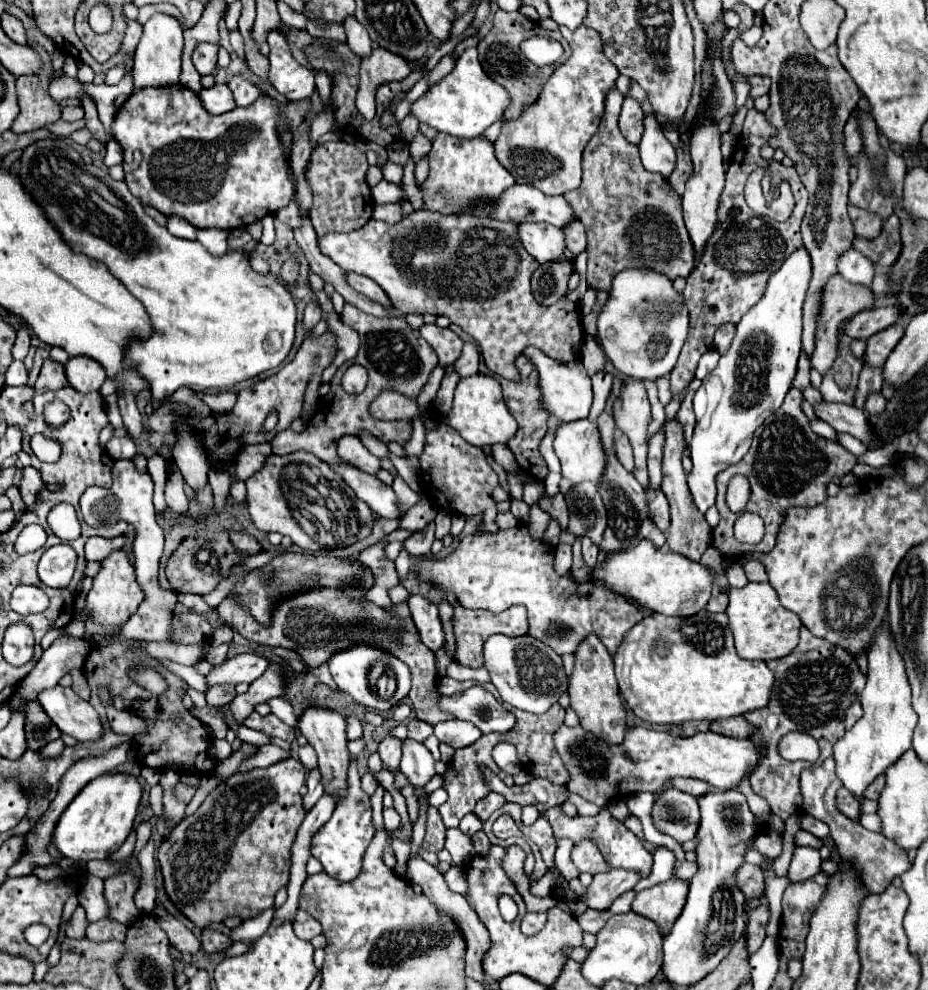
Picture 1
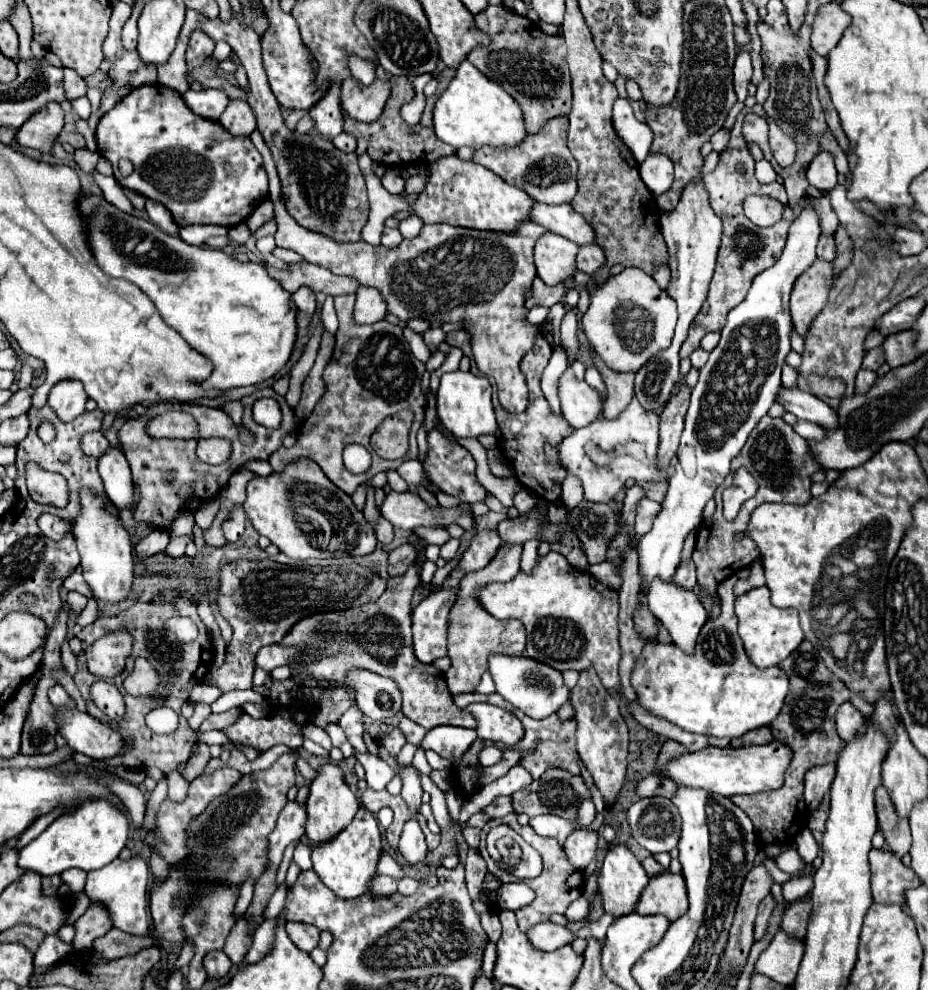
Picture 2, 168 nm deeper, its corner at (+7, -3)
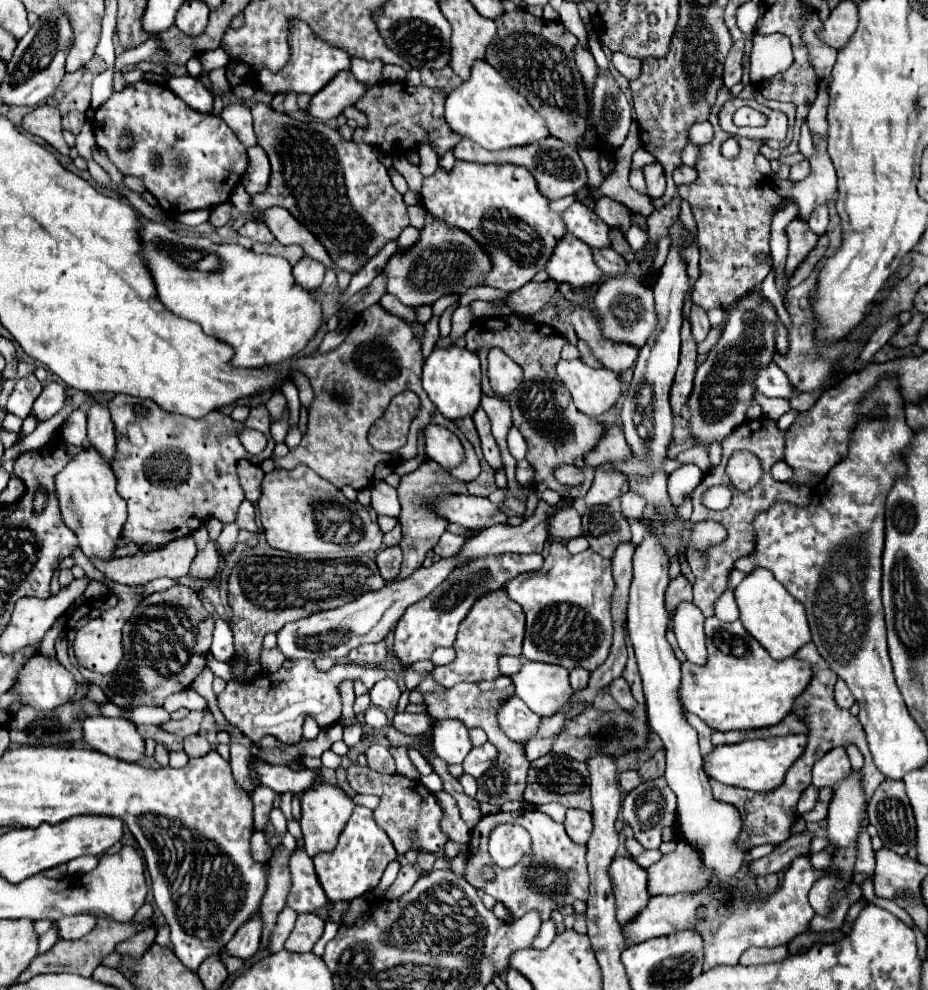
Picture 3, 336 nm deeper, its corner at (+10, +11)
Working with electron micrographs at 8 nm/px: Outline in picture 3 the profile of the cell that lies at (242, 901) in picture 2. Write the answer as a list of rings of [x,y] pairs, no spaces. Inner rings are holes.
[[[255,831],[251,837],[252,857],[255,861],[268,862],[272,855],[272,849],[266,841],[262,831]]]

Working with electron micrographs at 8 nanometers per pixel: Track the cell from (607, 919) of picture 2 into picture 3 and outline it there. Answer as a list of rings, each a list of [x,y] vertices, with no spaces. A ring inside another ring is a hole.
[[[551,919],[551,921],[545,921],[543,925],[541,925],[541,929],[539,929],[539,933],[537,933],[537,937],[533,939],[535,943],[533,943],[533,949],[547,949],[549,945],[551,945],[551,941],[555,939],[555,921]]]

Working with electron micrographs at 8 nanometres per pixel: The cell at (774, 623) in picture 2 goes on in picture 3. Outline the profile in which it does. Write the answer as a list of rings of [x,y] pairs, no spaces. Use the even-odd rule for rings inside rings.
[[[755,569],[751,575],[747,575],[735,589],[735,599],[741,611],[741,623],[743,627],[769,651],[769,655],[777,661],[793,657],[801,645],[807,645],[811,641],[807,617],[803,605],[789,595],[789,591],[775,581],[773,573],[767,569]]]

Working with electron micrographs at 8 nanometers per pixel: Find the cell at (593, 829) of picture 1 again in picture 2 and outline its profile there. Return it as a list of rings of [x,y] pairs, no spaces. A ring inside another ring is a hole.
[[[612,845],[606,849],[606,857],[598,875],[600,893],[604,897],[604,909],[614,917],[632,913],[640,891],[648,885],[642,863],[626,845]]]

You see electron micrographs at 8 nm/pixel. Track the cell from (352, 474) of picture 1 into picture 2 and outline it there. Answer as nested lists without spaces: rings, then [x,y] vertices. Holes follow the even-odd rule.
[[[410,491],[388,493],[384,503],[380,505],[380,513],[394,527],[400,527],[406,531],[412,531],[414,527],[420,527],[420,525],[424,525],[424,527],[446,527],[454,521],[464,529],[472,527],[472,515],[464,515],[456,507],[432,509],[418,495],[414,495]]]

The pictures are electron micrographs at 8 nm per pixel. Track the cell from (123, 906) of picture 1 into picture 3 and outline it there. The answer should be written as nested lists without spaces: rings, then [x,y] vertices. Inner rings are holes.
[[[75,915],[75,917],[63,917],[61,921],[55,923],[55,927],[59,931],[59,939],[77,941],[85,937],[95,927],[95,923],[97,919],[93,915]]]

